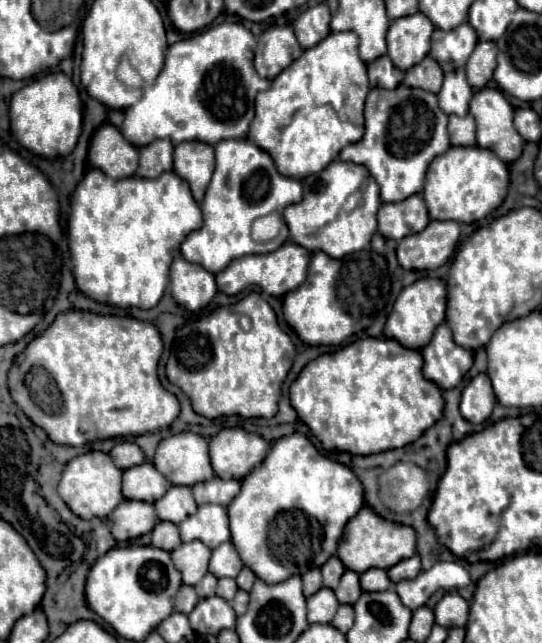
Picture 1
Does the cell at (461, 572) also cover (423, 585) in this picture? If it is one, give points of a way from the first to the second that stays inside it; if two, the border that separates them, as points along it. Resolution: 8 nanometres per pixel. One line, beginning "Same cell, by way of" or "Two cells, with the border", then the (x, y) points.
Same cell, by way of (432, 579)

